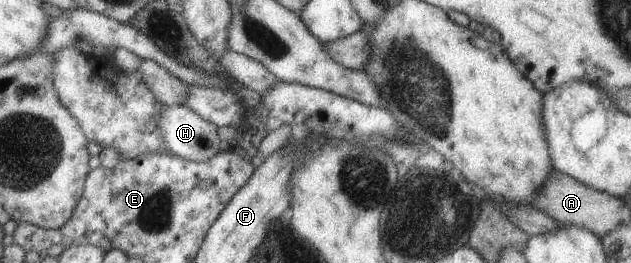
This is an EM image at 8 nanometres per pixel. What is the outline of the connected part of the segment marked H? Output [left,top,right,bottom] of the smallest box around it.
[157,106,225,162]

